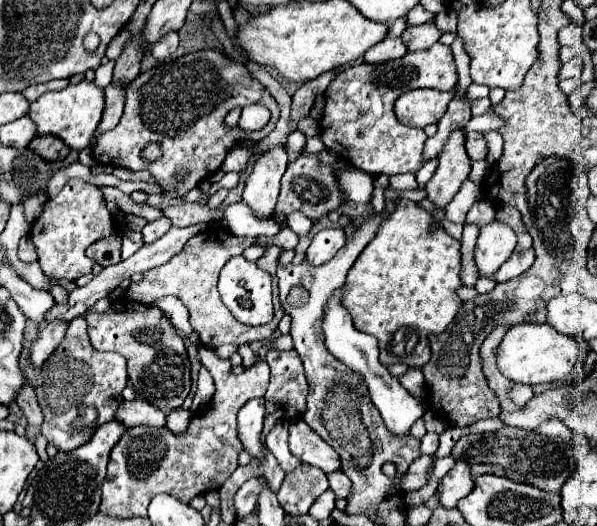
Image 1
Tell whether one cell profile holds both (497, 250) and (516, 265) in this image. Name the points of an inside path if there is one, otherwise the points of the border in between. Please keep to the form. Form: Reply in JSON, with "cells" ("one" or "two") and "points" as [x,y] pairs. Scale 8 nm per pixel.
{"cells":"two","points":[[492,277],[509,260],[514,251]]}

